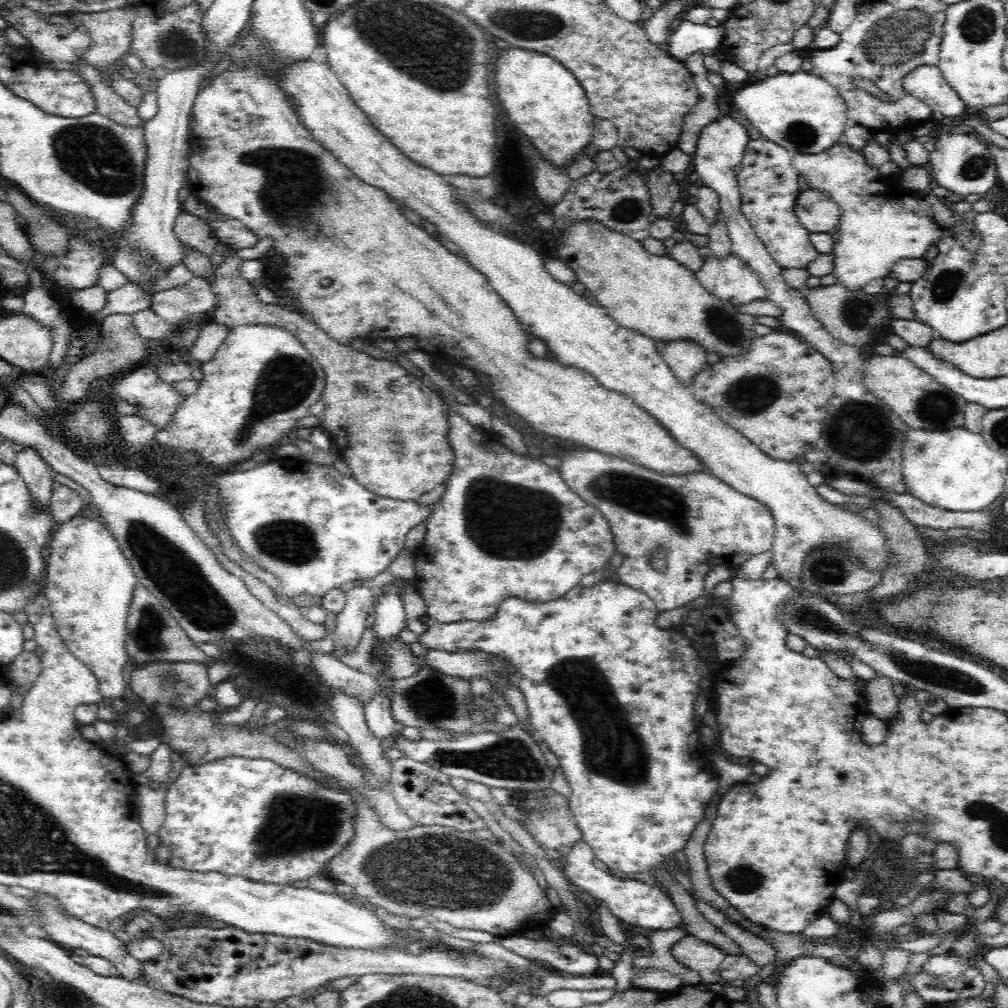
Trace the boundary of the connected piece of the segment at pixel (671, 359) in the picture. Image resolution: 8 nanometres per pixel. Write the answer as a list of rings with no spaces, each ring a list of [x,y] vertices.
[[[680,340],[666,343],[663,356],[678,382],[689,386],[692,378],[707,366],[708,351],[702,349],[698,343]]]

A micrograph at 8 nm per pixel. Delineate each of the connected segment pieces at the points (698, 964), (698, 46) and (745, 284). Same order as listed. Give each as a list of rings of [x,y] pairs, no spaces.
[[[687,934],[672,947],[672,955],[686,967],[696,970],[702,983],[721,983],[720,966],[726,953],[720,948]]]
[[[686,19],[671,33],[666,51],[676,60],[684,62],[690,54],[700,50],[714,49],[719,51],[724,40],[723,25],[712,27]]]
[[[732,254],[718,259],[712,255],[703,259],[703,267],[695,275],[716,298],[737,307],[766,298],[762,279],[740,257]]]

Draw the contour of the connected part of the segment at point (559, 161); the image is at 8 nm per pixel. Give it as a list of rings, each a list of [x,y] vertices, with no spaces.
[[[515,46],[500,49],[494,78],[498,100],[506,108],[508,117],[552,166],[565,170],[592,142],[595,116],[585,90],[572,71],[555,58]]]

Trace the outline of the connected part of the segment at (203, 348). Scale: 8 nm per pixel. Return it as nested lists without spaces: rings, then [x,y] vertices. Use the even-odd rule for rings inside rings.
[[[211,318],[201,328],[201,333],[191,348],[191,357],[200,363],[206,363],[214,358],[218,348],[224,344],[230,328],[218,324]]]

